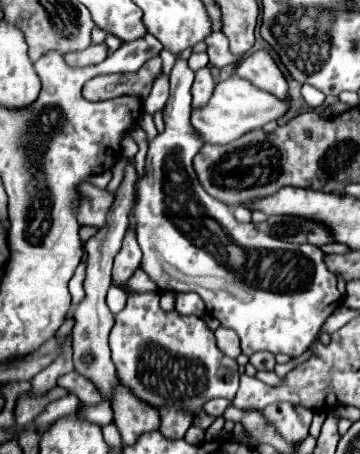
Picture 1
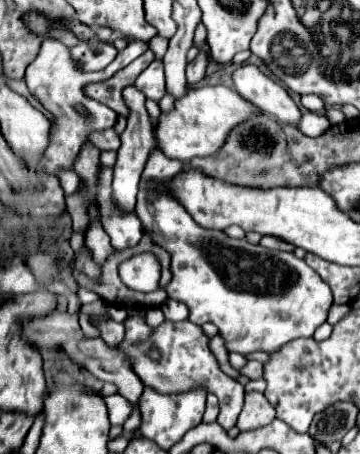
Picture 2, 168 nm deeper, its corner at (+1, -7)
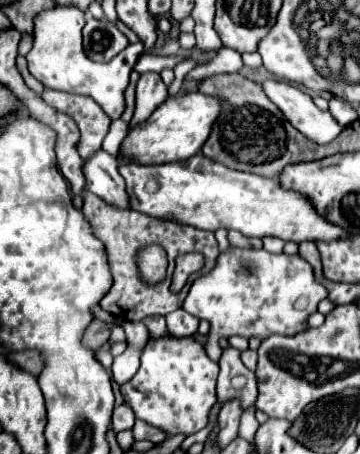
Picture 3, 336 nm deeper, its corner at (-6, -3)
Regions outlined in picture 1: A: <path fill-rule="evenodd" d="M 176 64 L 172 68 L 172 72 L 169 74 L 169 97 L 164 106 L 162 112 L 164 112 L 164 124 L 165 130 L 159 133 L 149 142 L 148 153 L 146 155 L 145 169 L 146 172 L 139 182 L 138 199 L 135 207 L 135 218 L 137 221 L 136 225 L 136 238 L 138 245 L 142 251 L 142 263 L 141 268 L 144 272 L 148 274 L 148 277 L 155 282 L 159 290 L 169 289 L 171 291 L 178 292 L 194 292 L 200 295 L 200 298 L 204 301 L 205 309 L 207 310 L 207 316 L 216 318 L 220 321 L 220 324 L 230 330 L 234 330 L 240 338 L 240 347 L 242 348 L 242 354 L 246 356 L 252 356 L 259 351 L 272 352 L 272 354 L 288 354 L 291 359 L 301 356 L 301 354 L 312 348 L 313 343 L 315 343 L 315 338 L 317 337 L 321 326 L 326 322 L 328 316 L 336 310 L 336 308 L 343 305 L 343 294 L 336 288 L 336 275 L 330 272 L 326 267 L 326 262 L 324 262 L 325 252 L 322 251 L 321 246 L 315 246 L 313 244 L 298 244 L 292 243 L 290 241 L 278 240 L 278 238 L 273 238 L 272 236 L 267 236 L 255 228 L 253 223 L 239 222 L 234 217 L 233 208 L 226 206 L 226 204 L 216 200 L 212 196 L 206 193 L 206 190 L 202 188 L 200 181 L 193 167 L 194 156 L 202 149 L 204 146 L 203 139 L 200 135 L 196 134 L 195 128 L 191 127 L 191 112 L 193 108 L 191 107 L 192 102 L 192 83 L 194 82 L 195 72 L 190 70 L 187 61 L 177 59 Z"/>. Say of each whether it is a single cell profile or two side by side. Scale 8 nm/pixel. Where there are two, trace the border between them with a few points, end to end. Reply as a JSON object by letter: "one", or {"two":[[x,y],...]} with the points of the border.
{"A":"one"}

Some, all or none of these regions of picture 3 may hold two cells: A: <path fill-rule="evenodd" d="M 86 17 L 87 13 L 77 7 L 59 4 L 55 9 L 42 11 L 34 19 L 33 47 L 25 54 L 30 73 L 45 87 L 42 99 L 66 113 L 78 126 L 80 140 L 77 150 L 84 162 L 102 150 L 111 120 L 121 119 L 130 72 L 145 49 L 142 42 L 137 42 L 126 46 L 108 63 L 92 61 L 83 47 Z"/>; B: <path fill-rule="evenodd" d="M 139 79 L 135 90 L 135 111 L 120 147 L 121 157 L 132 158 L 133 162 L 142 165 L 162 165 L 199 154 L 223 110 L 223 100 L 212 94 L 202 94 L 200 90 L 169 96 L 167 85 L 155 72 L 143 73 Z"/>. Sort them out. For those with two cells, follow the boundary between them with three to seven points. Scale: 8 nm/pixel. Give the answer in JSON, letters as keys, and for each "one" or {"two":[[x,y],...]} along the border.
{"A":{"two":[[45,89],[51,88],[85,94],[104,111],[110,120]]},"B":{"two":[[168,95],[149,116],[129,128]]}}

